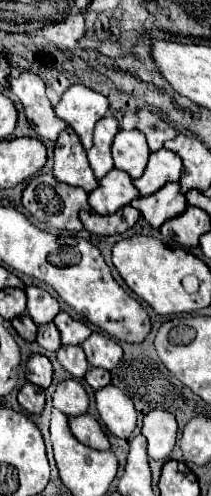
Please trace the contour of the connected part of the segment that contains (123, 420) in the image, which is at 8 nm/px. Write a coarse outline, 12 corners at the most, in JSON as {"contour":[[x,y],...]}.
{"contour":[[109,384],[95,392],[99,416],[117,438],[129,438],[137,412]]}

